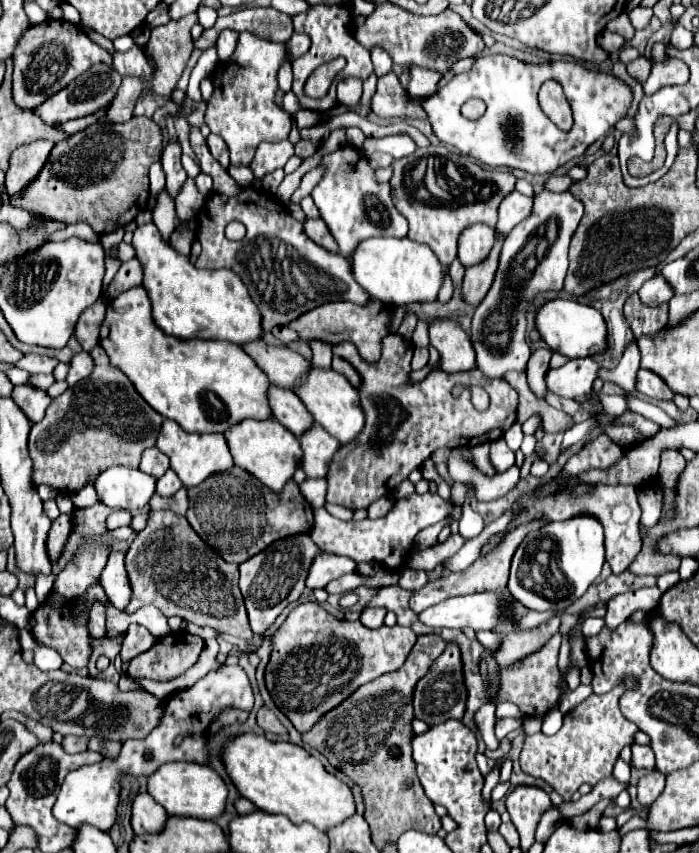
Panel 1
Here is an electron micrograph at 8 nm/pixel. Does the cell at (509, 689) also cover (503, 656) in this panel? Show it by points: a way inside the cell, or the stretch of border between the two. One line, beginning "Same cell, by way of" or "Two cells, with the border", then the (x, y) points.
Two cells, with the border (499, 666), (507, 667), (519, 663), (522, 659), (525, 659), (525, 656), (530, 656), (533, 652), (540, 651), (559, 632)

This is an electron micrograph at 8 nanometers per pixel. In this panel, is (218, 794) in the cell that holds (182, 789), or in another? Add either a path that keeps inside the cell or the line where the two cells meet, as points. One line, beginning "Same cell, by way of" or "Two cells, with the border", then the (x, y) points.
Same cell, by way of (200, 787)

